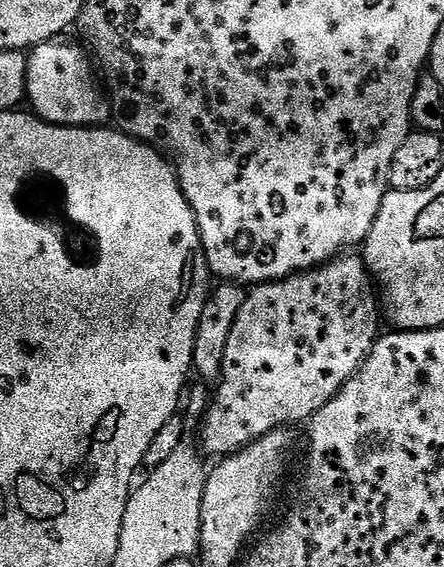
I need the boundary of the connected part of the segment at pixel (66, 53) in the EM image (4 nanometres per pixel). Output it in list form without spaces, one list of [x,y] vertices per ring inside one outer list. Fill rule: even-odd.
[[[60,39],[48,40],[28,53],[25,90],[28,103],[33,103],[32,111],[49,124],[66,124],[68,128],[108,125],[111,120],[111,101],[106,89],[99,83],[98,73],[86,49],[61,43]]]

